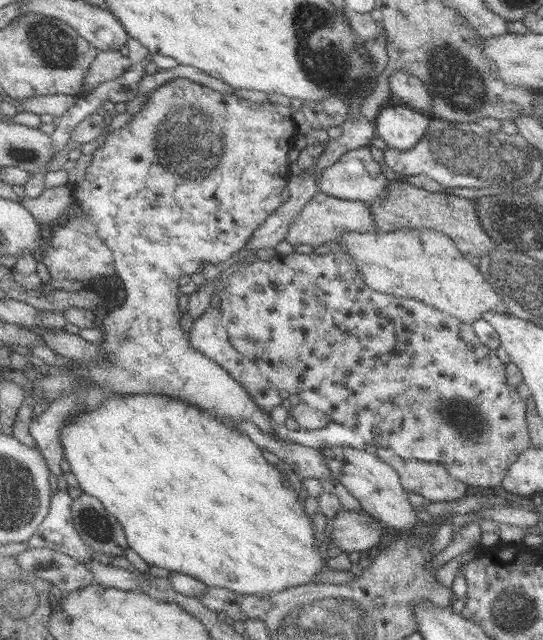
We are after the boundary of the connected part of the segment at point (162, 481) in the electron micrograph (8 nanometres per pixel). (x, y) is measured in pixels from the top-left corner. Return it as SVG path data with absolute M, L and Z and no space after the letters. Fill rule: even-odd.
M121 394L120 399L110 405L79 411L58 430L58 433L64 459L68 463L70 473L77 479L79 491L98 499L104 509L120 522L127 539L127 547L149 565L183 573L207 586L224 588L247 596L264 595L285 590L287 587L307 584L312 582L318 571L328 568L320 558L318 548L312 546L314 534L310 515L304 514L302 499L288 483L286 472L280 472L275 466L268 464L262 457L261 449L241 431L207 416L201 408L190 402L160 394Z

